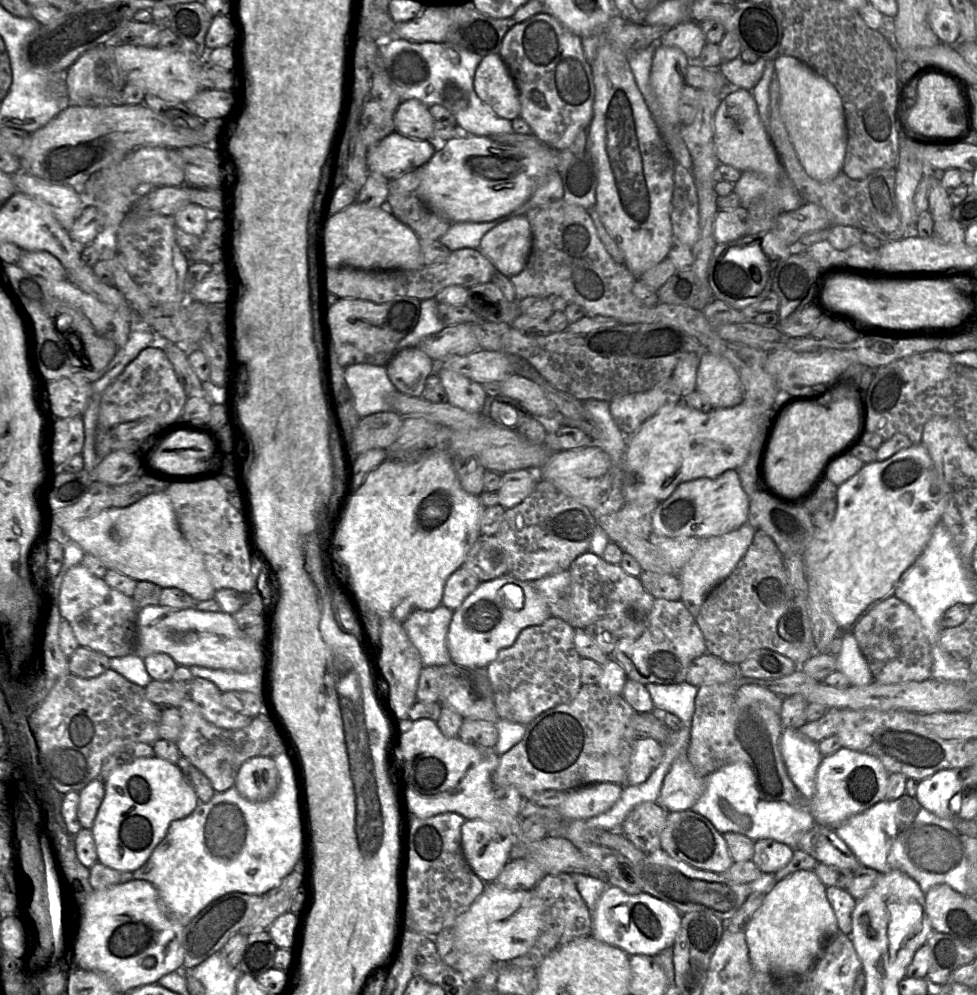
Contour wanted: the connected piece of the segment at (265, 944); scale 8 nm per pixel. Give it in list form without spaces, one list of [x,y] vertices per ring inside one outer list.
[[[267,930],[248,935],[241,960],[236,967],[241,973],[252,977],[266,972],[274,966],[278,947]]]

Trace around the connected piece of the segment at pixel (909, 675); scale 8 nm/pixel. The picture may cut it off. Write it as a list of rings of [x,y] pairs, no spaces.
[[[894,595],[884,599],[859,618],[851,629],[874,681],[898,684],[931,678],[933,656],[915,610]]]

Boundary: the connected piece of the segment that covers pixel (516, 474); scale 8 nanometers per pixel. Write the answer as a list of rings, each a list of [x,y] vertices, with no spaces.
[[[517,469],[501,474],[501,484],[497,491],[499,505],[511,509],[520,504],[542,479],[537,470]]]

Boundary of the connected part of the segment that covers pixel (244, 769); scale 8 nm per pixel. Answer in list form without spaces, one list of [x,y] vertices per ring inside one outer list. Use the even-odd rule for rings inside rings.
[[[258,756],[240,767],[234,787],[247,800],[264,802],[276,793],[280,776],[273,758]]]

